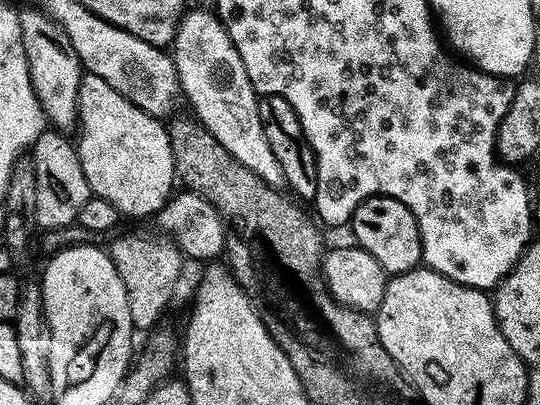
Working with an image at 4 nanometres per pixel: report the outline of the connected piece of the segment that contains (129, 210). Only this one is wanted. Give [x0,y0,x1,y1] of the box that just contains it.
[76,72,178,218]

